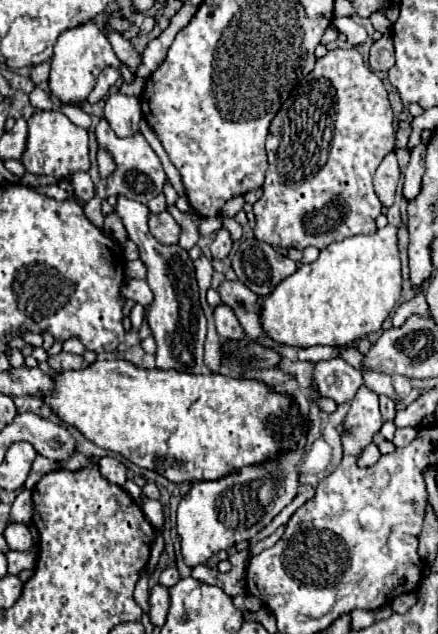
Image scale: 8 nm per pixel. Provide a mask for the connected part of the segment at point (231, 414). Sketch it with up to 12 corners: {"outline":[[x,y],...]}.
{"outline":[[56,372],[42,402],[170,482],[218,480],[304,440],[258,380]]}

